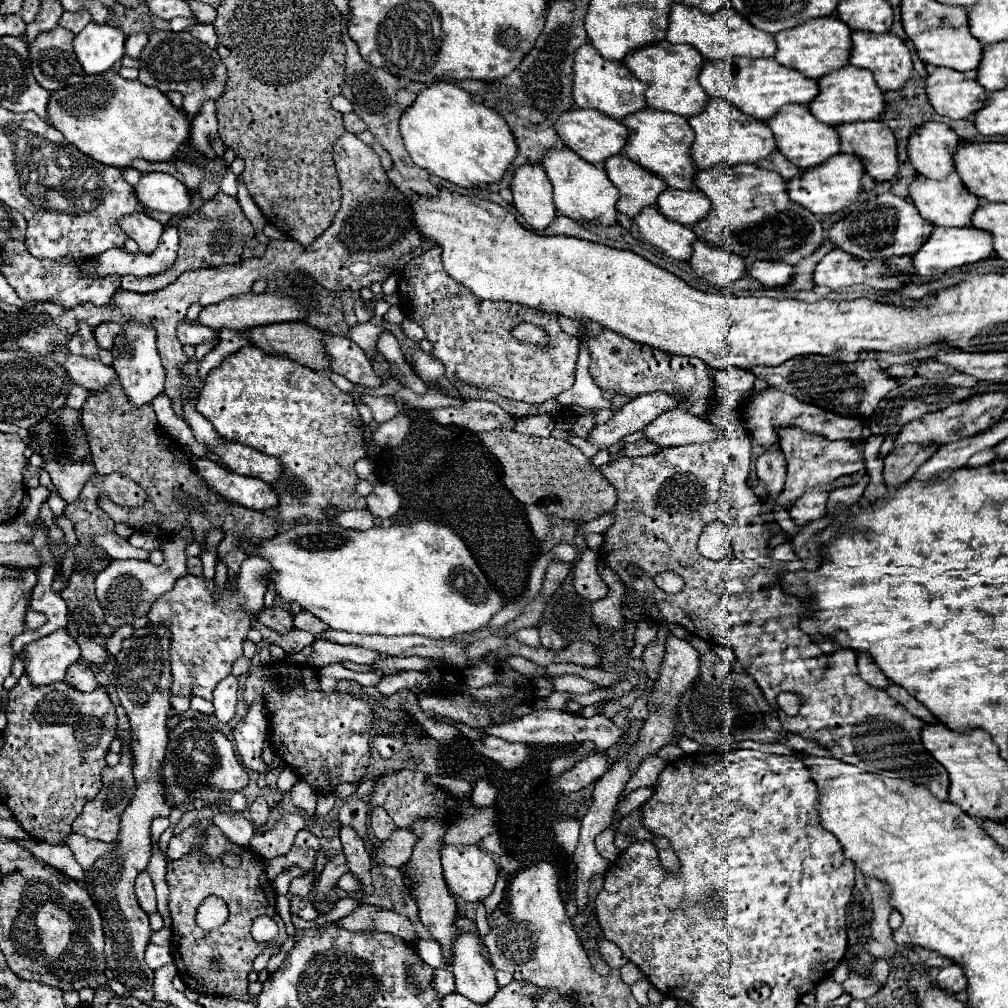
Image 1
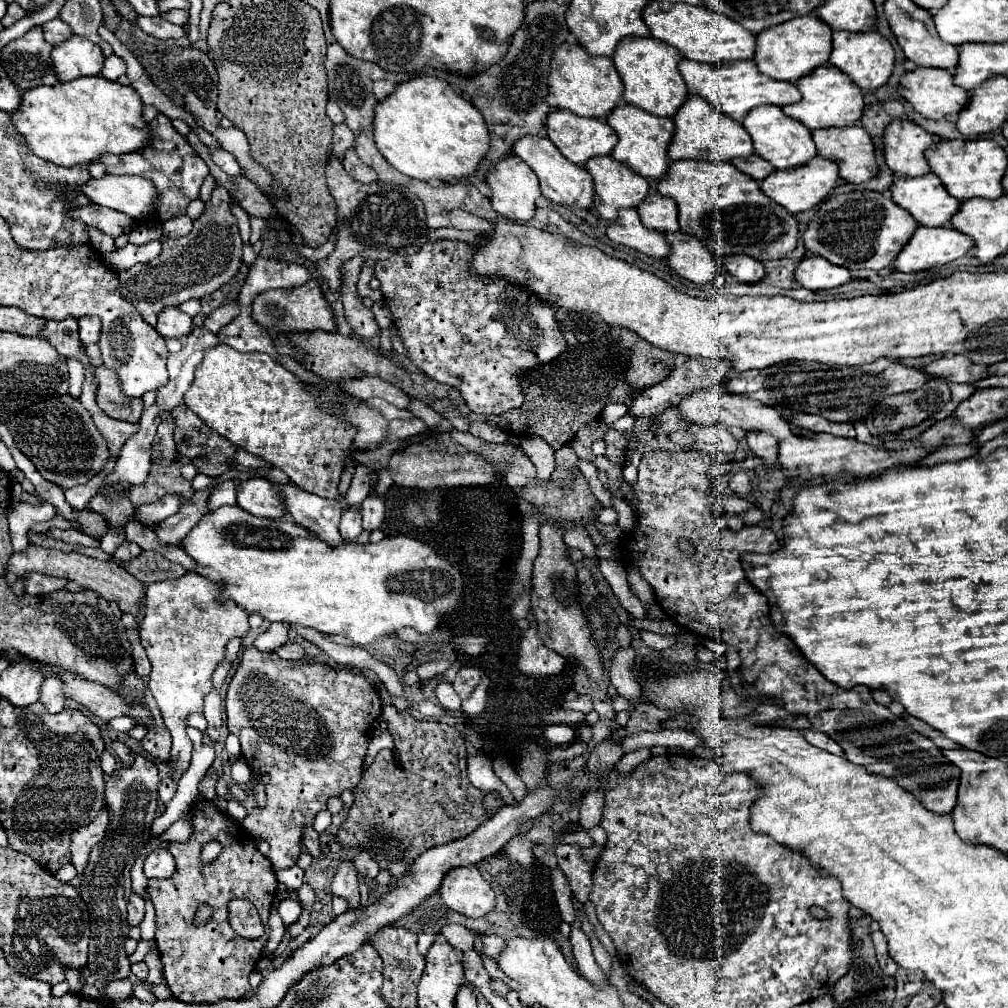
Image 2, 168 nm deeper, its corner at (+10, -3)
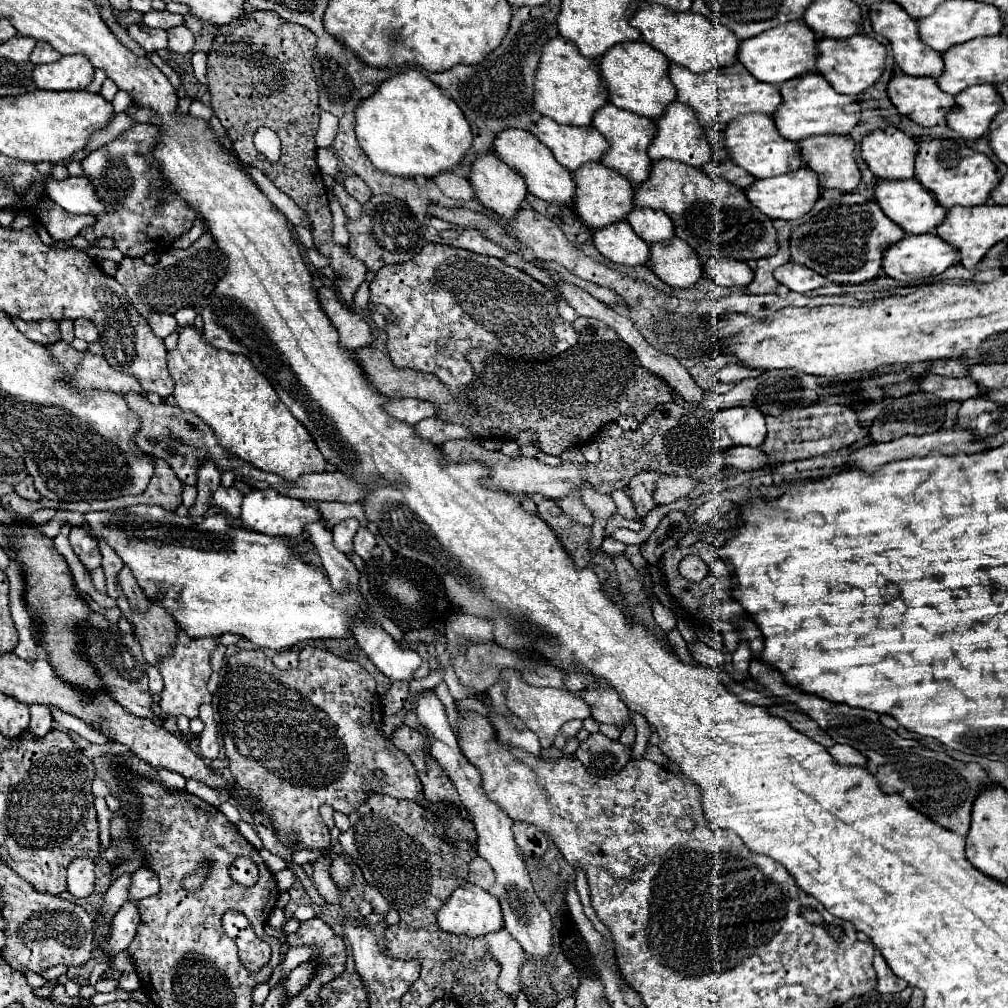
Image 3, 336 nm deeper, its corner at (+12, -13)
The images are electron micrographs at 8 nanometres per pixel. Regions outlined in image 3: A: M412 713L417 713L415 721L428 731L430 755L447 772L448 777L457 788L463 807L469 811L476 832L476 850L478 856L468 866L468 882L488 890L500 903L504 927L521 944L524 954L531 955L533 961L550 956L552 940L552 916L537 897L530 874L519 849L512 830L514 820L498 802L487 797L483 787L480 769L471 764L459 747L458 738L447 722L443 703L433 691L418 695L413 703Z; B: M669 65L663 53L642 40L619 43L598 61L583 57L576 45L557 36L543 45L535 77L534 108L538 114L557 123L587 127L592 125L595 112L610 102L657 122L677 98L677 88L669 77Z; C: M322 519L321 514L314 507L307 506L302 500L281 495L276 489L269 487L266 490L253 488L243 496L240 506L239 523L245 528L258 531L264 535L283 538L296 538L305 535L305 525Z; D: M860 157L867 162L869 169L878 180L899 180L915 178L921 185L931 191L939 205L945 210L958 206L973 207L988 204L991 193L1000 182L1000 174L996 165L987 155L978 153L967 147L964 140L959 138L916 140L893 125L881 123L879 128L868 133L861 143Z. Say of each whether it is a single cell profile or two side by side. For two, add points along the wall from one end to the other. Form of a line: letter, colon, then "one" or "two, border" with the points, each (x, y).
A: two, border (478, 856), (481, 856), (488, 863), (495, 877), (494, 882), (487, 889)
B: two, border (599, 61), (600, 72), (606, 83), (608, 99), (610, 101)
C: one
D: two, border (919, 141), (918, 149), (914, 156), (914, 177)

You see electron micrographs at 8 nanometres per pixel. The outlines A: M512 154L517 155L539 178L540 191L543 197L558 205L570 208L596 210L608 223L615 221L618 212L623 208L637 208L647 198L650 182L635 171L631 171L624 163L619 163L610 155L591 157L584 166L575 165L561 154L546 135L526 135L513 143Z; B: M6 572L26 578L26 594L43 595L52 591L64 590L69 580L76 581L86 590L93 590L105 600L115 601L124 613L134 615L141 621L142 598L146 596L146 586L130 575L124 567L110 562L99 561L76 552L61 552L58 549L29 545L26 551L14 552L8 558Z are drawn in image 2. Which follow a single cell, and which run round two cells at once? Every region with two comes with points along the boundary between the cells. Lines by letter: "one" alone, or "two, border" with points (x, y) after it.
A: two, border (584, 166), (591, 177), (593, 185), (593, 208)
B: two, border (24, 576), (28, 572), (36, 572), (70, 579)

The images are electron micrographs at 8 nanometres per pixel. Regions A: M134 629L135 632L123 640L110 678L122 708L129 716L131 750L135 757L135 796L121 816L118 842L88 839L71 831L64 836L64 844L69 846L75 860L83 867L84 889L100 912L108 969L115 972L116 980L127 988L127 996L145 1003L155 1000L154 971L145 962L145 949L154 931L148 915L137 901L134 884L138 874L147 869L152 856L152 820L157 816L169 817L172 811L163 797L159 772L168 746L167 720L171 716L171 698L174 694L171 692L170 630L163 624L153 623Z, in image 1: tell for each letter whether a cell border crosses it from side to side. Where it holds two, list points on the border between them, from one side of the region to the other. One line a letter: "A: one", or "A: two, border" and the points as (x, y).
A: one

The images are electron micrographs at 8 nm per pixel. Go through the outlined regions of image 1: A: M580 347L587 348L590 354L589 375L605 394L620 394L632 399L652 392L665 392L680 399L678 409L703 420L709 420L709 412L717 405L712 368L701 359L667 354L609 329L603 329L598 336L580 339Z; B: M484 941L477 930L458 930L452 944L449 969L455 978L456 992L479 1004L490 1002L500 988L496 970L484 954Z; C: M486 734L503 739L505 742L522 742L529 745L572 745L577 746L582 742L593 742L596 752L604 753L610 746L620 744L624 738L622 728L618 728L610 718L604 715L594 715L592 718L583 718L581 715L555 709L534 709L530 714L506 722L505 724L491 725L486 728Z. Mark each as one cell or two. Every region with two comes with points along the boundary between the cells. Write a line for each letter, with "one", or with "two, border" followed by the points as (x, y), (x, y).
A: one
B: one
C: one

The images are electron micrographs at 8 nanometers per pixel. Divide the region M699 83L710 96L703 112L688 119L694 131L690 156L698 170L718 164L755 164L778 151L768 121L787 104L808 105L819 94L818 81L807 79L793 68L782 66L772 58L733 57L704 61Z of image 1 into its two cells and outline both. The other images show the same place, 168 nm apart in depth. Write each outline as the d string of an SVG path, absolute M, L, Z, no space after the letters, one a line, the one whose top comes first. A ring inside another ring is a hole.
M733 57L718 61L704 61L699 83L710 98L729 100L740 112L763 122L787 104L808 105L819 94L818 81L807 79L793 68L782 66L772 58Z
M710 98L703 112L688 119L694 131L690 156L698 170L705 170L718 164L755 164L770 158L778 151L775 136L768 122L757 120L740 112L736 106L724 98Z

